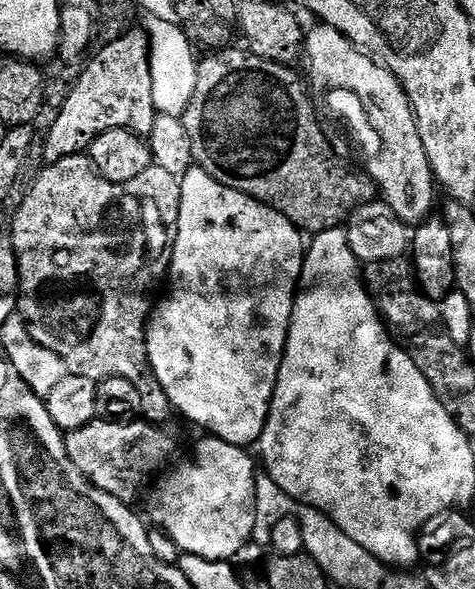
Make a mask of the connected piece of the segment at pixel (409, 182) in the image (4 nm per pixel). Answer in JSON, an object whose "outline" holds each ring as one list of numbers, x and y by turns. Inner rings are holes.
{"outline":[[317,24,306,33,303,45,305,63,309,66,309,76,312,84,317,88,342,92,349,98,351,116,353,116,353,100,363,100,365,104,365,118,367,125,371,126,380,136,380,149,367,158,367,175,373,181,380,199,384,200,395,214,399,214,401,221,407,226,418,226,429,219,434,211,433,203,437,200,438,185,433,178,431,162,427,162,427,150,423,146,423,130,413,113,413,107,393,73,386,67,380,66,368,53,357,49,341,32,329,25]]}

